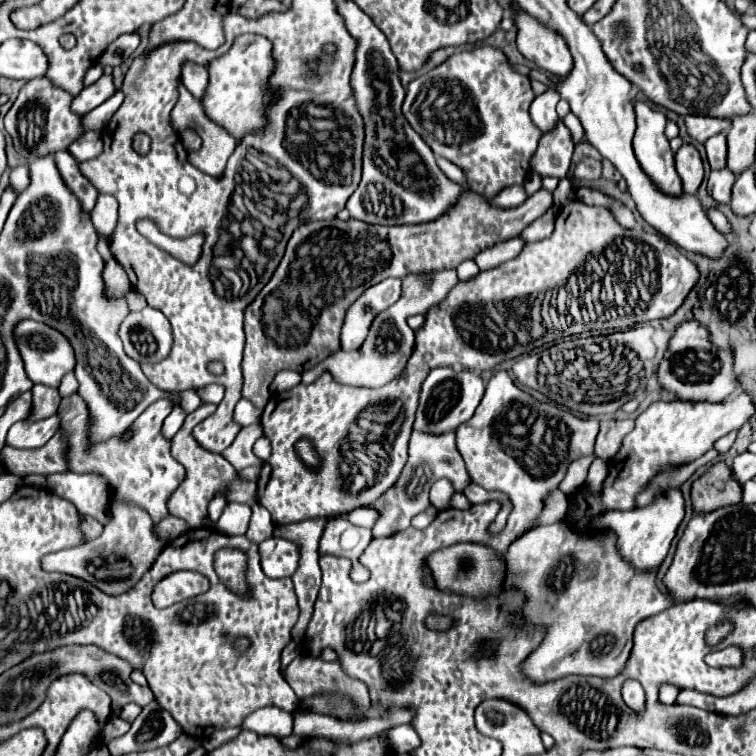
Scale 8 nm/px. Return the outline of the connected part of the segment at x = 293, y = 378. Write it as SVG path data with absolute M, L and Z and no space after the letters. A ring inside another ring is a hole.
M279 372L279 376L275 376L275 380L271 382L271 390L273 392L283 392L289 390L293 386L299 384L301 374L299 372Z

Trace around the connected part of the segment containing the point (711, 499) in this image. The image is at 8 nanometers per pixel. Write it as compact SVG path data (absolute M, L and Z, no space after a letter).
M717 462L693 482L691 500L695 512L711 512L741 502L741 492L741 482L733 476L731 466L727 462Z

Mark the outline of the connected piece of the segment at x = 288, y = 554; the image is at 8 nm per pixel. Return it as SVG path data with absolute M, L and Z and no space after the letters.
M269 538L259 544L261 568L269 578L291 578L299 566L301 548L283 538Z

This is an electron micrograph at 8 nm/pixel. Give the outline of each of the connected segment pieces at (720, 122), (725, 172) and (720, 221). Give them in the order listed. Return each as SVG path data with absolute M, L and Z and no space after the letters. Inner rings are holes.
M685 116L685 124L689 134L699 140L705 142L707 138L731 128L731 118L711 118L711 116Z
M721 168L721 170L713 170L709 176L709 194L717 200L717 202L729 202L731 200L731 186L735 182L735 174L729 168Z
M707 208L707 216L709 216L709 220L711 220L711 224L719 230L719 232L723 232L723 234L727 234L727 232L731 232L731 228L729 228L729 222L727 222L727 218L717 210L717 208Z

